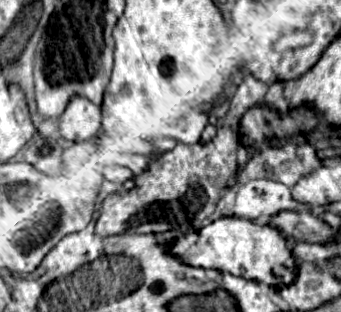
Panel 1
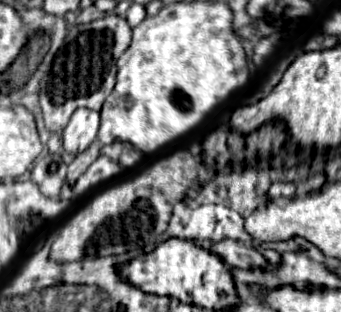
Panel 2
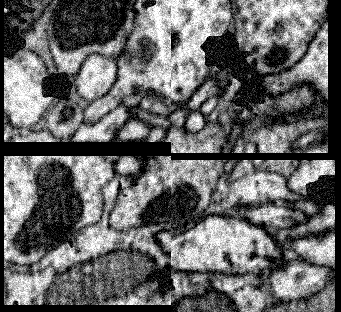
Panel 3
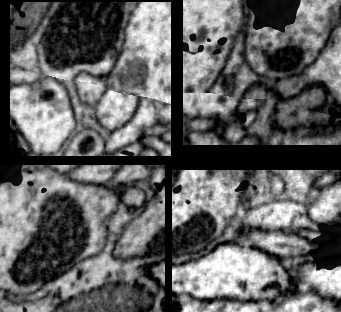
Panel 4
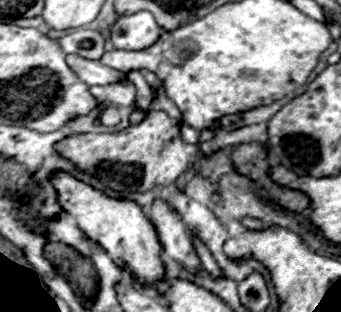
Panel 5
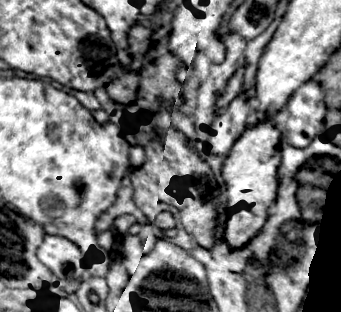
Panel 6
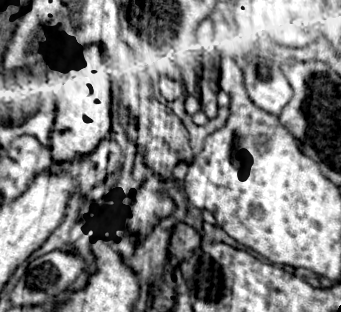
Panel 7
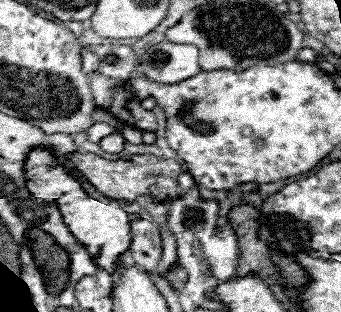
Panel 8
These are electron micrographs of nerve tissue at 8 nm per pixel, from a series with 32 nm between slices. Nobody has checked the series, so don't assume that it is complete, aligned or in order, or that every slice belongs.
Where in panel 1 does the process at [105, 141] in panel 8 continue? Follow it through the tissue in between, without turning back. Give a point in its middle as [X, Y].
[114, 174]

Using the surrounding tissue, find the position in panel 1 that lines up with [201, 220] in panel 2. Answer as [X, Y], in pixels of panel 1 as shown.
[247, 197]

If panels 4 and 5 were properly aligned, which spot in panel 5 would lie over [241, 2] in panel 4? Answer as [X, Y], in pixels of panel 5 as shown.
[306, 78]

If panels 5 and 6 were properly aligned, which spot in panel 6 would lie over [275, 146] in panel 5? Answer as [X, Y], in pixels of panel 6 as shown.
[105, 77]

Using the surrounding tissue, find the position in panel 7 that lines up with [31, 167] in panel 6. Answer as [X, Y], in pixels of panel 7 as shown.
[277, 184]

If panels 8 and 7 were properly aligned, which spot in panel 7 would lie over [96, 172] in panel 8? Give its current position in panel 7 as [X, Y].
[136, 95]

